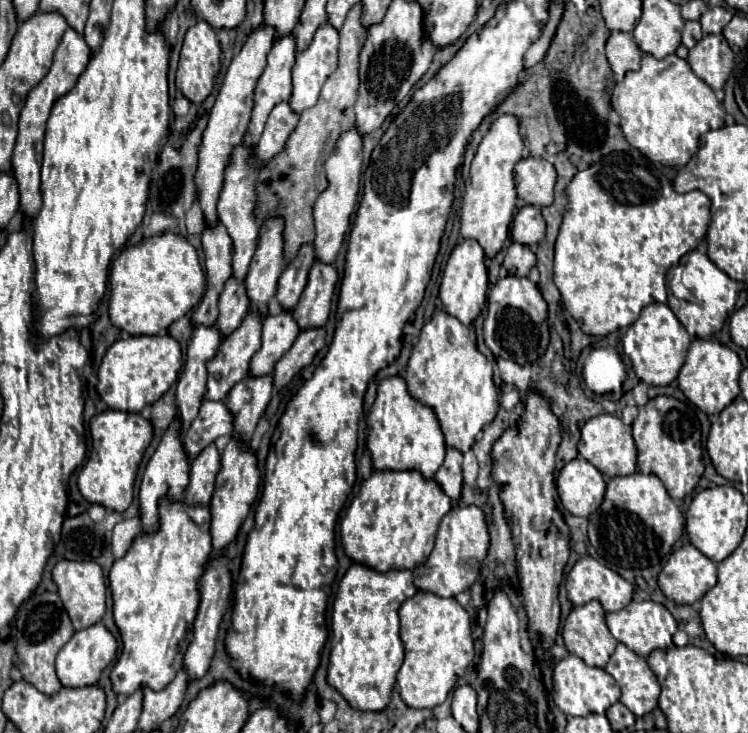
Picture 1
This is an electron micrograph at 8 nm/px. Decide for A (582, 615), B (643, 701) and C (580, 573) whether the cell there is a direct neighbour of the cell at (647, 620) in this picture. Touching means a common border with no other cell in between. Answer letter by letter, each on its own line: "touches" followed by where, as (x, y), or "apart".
A: touches (609, 629)
B: touches (632, 650)
C: touches (619, 609)

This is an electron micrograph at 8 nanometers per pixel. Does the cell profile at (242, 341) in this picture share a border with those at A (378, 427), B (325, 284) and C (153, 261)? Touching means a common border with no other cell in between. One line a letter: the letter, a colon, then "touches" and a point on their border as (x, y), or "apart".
A: apart
B: apart
C: apart

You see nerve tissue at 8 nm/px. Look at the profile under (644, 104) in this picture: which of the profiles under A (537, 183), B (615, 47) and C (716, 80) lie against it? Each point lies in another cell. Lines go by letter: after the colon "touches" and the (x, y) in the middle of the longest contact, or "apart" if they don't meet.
A: apart
B: touches (634, 70)
C: touches (698, 75)

